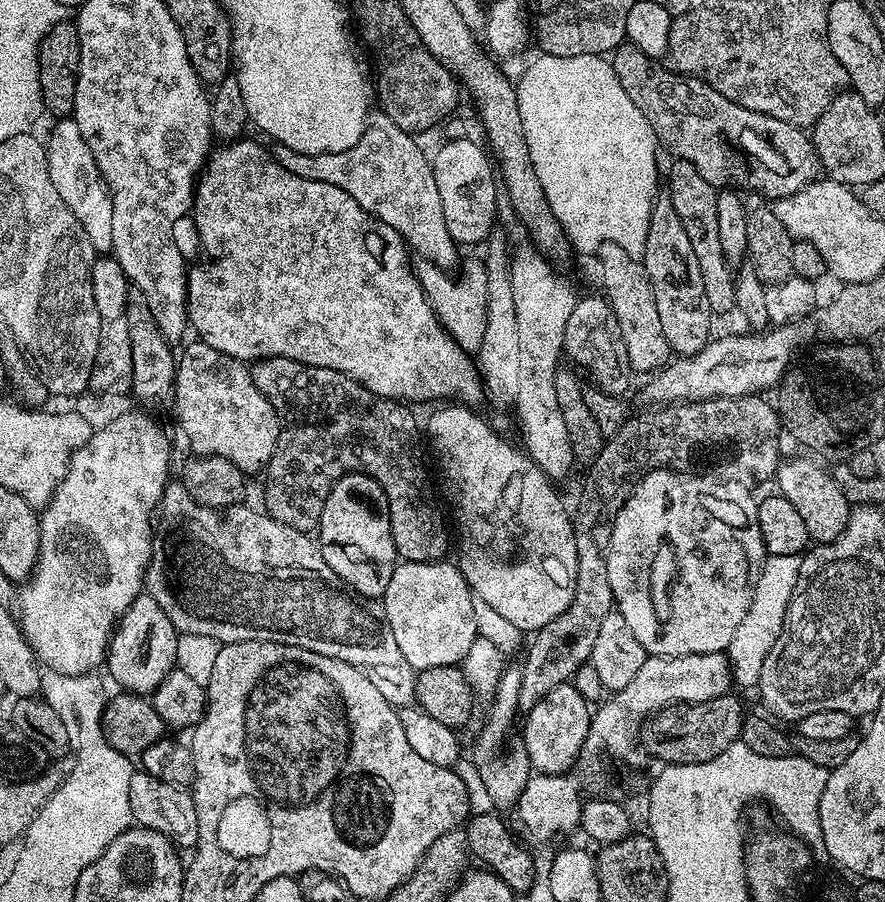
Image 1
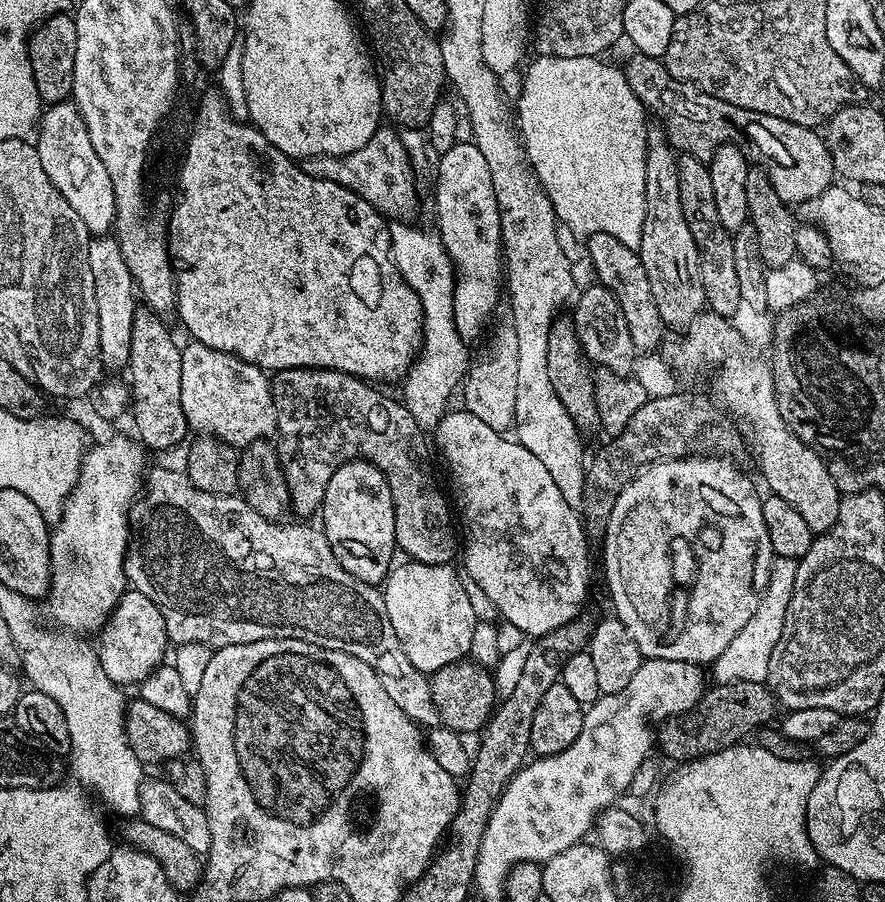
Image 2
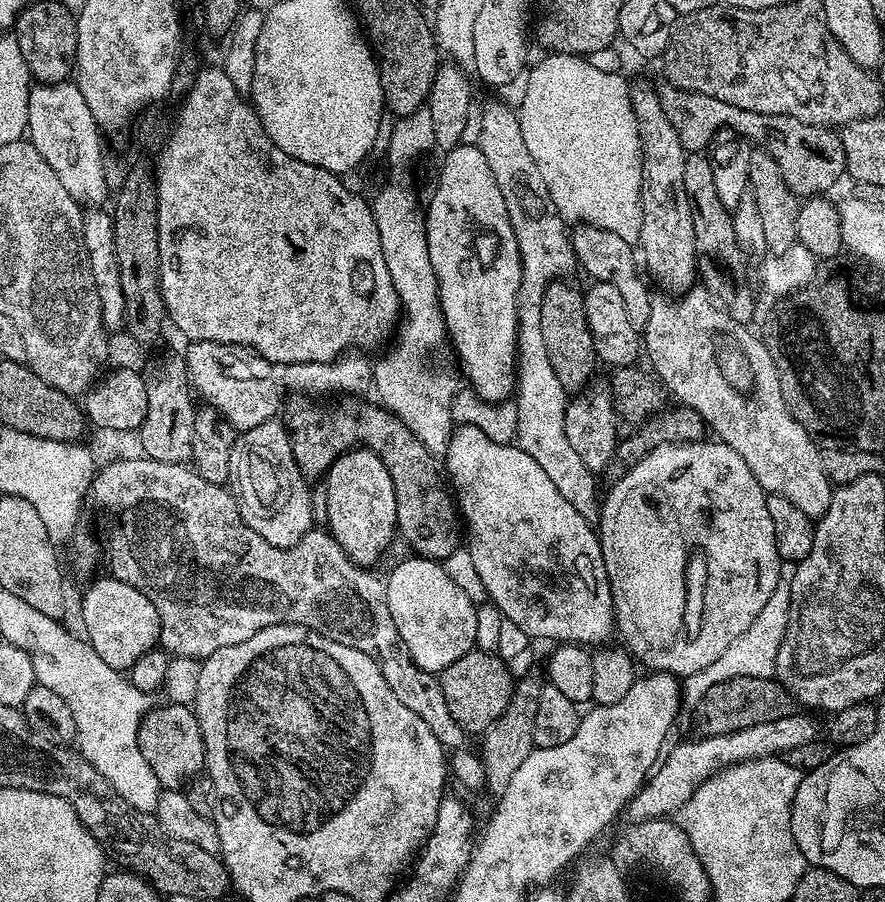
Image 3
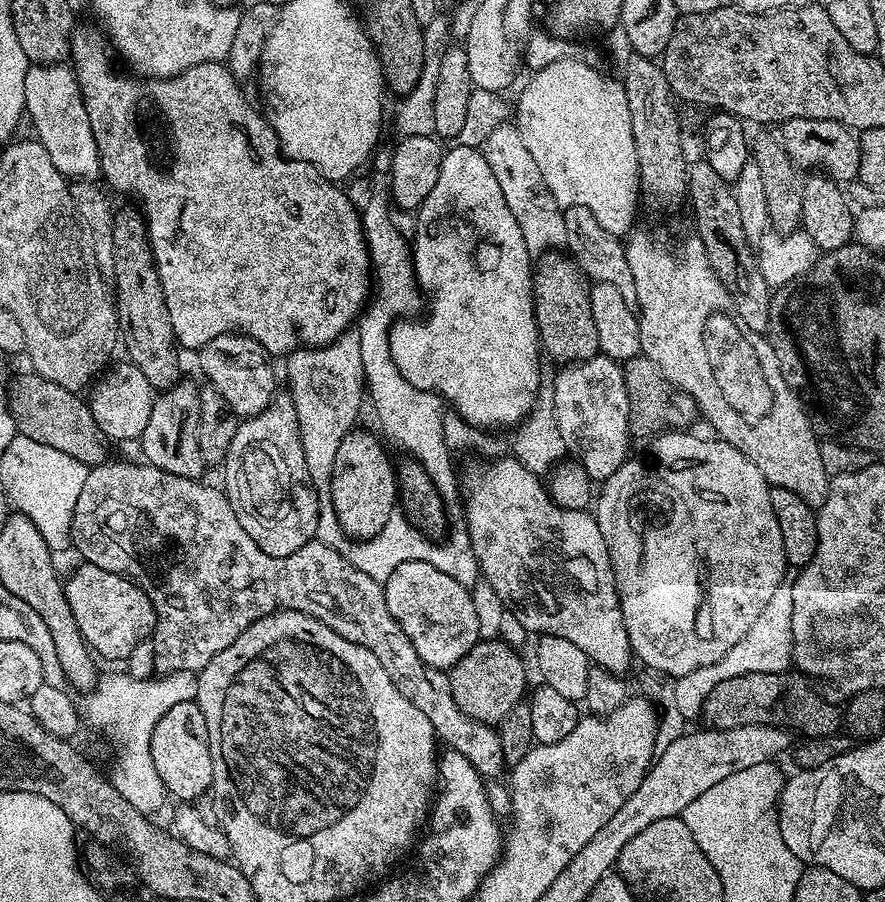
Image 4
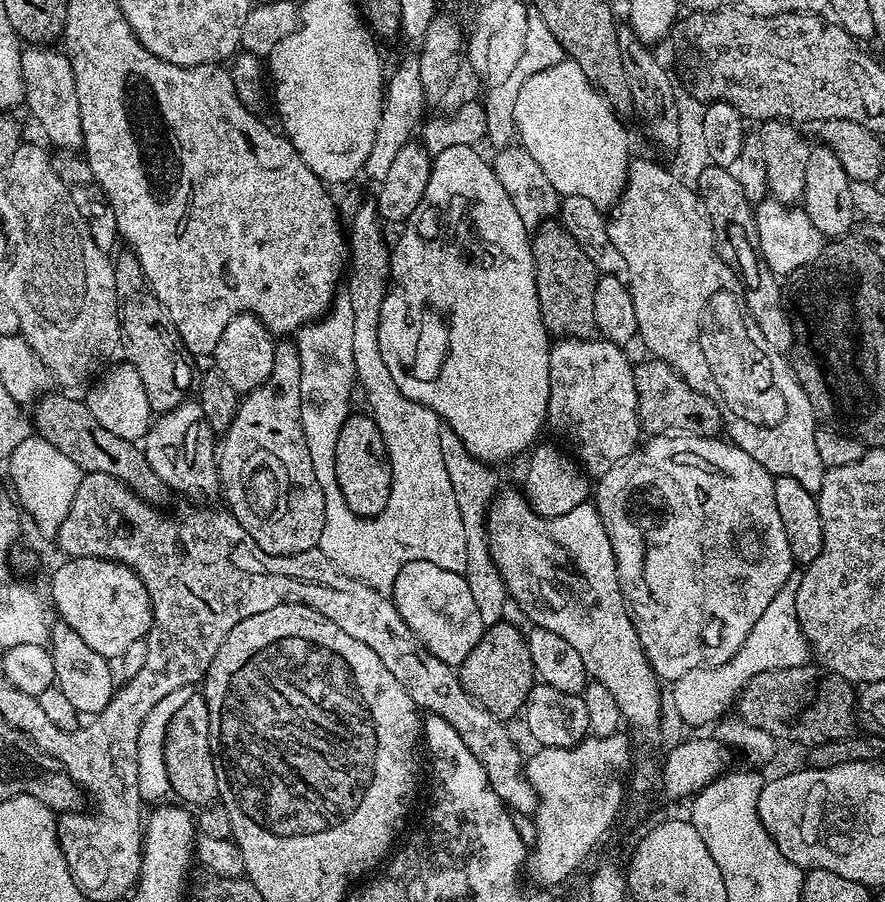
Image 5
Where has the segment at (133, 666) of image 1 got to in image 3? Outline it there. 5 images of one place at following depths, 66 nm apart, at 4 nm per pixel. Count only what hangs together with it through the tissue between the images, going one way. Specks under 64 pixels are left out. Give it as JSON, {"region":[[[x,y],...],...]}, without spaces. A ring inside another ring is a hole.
{"region":[[[104,574],[84,592],[80,600],[80,616],[84,619],[86,639],[92,649],[106,662],[106,666],[131,670],[138,662],[157,647],[160,638],[160,615],[154,610],[154,602],[134,586]]]}

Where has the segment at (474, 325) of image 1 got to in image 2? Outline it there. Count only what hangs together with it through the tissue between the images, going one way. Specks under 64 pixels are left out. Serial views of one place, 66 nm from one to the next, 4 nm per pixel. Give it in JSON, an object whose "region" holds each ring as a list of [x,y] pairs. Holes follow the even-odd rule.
{"region":[[[398,220],[389,227],[392,261],[403,280],[418,296],[424,316],[421,349],[402,380],[402,402],[421,428],[432,430],[447,412],[448,398],[454,388],[457,389],[463,383],[471,360],[469,345],[457,334],[454,322],[455,265],[435,227],[424,229],[410,224],[412,223]]]}

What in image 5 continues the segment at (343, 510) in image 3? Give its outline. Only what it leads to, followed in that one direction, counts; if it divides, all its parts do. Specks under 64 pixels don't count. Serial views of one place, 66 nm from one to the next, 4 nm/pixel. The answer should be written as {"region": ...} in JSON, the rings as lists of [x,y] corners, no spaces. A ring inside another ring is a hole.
{"region":[[[351,414],[346,418],[345,425],[338,434],[334,470],[342,498],[346,498],[346,506],[350,511],[371,518],[380,516],[382,510],[386,510],[386,502],[390,498],[391,466],[388,464],[379,424],[371,414]]]}

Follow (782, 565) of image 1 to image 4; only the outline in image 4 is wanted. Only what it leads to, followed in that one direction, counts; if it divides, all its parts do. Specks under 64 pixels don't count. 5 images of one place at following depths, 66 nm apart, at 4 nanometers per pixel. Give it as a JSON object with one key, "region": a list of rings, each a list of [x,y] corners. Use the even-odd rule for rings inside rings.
{"region":[[[785,574],[778,590],[766,602],[766,606],[754,618],[750,630],[730,650],[726,650],[724,657],[710,666],[702,666],[690,674],[679,677],[675,681],[676,689],[672,692],[672,700],[676,703],[676,712],[684,720],[692,720],[704,711],[704,699],[723,680],[738,678],[742,674],[774,674],[786,672],[793,667],[792,662],[792,631],[790,630],[790,614],[794,614],[794,586],[793,577]]]}

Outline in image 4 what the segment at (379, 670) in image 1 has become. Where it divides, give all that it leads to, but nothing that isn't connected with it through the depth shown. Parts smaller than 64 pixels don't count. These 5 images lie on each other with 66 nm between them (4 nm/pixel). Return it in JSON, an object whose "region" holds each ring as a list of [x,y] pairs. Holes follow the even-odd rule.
{"region":[[[112,458],[107,464],[89,467],[82,495],[74,505],[72,546],[83,563],[110,570],[110,574],[126,576],[148,595],[156,611],[156,631],[150,639],[156,651],[156,666],[161,673],[199,674],[210,658],[226,650],[226,646],[230,646],[234,638],[238,638],[238,634],[245,632],[255,620],[281,610],[301,612],[330,626],[334,634],[342,634],[342,638],[358,646],[366,646],[366,650],[382,662],[382,670],[390,674],[400,693],[410,698],[410,702],[414,702],[414,706],[430,718],[437,737],[447,747],[458,750],[462,758],[478,770],[481,778],[491,782],[504,776],[506,761],[499,731],[493,725],[478,722],[458,710],[458,702],[454,702],[454,694],[450,694],[447,671],[431,668],[418,658],[414,642],[406,638],[402,626],[386,606],[381,581],[362,574],[362,570],[353,566],[341,552],[326,546],[321,540],[314,539],[287,554],[273,554],[259,548],[254,538],[242,530],[238,514],[234,514],[227,496],[219,487],[211,488],[200,480],[158,470],[147,462],[139,463],[127,464],[124,460]]]}

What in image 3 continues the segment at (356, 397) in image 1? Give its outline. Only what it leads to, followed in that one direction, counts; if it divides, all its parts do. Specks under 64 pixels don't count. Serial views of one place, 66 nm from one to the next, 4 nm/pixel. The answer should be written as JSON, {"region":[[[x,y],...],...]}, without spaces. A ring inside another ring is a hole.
{"region":[[[292,398],[286,404],[288,437],[292,439],[294,462],[303,476],[323,477],[328,467],[344,452],[361,446],[370,449],[382,458],[394,482],[394,494],[398,502],[396,526],[399,539],[404,539],[416,551],[413,553],[417,557],[426,560],[443,562],[450,554],[454,554],[462,544],[462,520],[442,479],[437,457],[428,452],[426,446],[395,414],[379,403],[363,404],[363,399],[348,398],[341,408],[323,412],[311,402],[313,401],[308,398]]]}

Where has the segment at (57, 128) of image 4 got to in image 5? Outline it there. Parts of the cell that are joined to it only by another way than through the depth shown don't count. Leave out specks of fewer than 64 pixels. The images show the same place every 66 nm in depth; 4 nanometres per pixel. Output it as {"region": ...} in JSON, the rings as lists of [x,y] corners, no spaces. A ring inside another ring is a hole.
{"region":[[[28,46],[21,51],[22,78],[24,79],[23,103],[28,104],[34,119],[40,123],[42,131],[48,135],[49,145],[57,144],[60,150],[83,149],[82,117],[78,114],[78,90],[74,90],[74,70],[70,70],[70,62],[63,51],[52,46]]]}

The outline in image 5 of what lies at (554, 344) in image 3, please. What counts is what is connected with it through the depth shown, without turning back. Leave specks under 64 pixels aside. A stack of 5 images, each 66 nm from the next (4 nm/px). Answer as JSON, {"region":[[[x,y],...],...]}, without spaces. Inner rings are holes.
{"region":[[[555,219],[544,221],[531,233],[538,306],[549,334],[565,340],[591,340],[597,335],[594,322],[594,290],[598,273],[594,262],[582,254],[582,246]]]}

